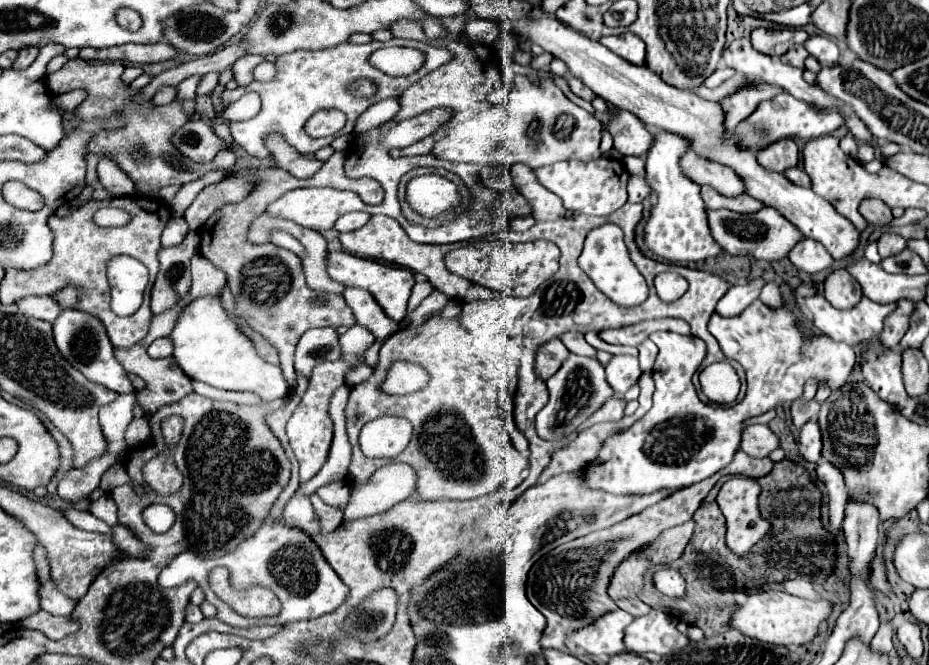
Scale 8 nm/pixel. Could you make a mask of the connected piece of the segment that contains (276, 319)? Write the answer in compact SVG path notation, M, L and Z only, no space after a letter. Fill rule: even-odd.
M256 192L238 204L226 204L220 208L220 212L214 212L200 230L200 254L226 274L230 292L236 300L234 314L240 316L254 332L262 334L276 350L280 350L280 368L288 386L292 388L292 352L296 350L298 338L310 328L351 327L356 320L342 296L328 294L322 306L314 304L314 300L320 296L310 292L306 286L300 258L294 252L276 248L274 244L250 244L244 238L254 216Z

